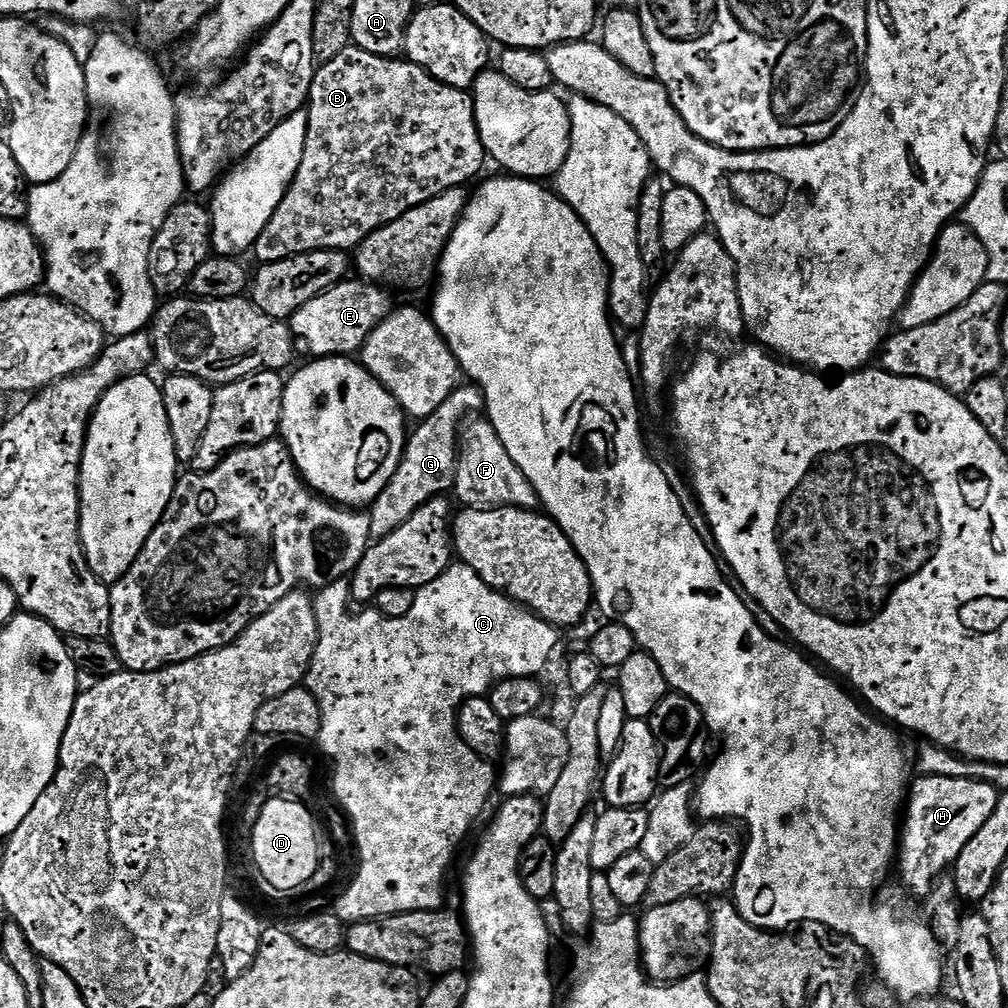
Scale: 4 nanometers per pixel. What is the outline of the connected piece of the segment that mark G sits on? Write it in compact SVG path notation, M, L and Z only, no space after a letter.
M464 382L453 390L450 398L442 402L442 406L438 406L438 410L434 410L434 414L423 417L417 423L420 425L413 432L411 429L404 445L404 453L398 462L398 470L394 470L394 478L390 478L388 485L380 491L378 498L370 505L368 516L373 537L379 538L398 530L398 526L402 526L402 522L406 522L406 518L410 518L410 514L414 514L414 510L421 508L425 502L443 497L453 491L456 482L456 453L460 447L462 425L473 414L483 412L484 396L480 393L480 389L471 382Z

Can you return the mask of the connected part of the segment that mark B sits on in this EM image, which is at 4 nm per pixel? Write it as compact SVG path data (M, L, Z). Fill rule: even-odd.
M355 46L342 50L342 54L338 54L338 58L317 67L316 76L312 79L310 86L306 111L308 113L308 129L298 174L294 174L292 184L286 190L282 202L278 202L278 210L274 210L274 218L270 218L270 222L266 222L266 230L262 230L262 234L258 234L256 239L254 255L257 256L260 264L282 262L291 256L317 252L323 248L355 250L370 234L374 234L374 230L394 222L394 218L402 218L402 214L406 214L406 210L414 210L414 206L422 206L422 202L430 202L430 198L438 198L438 194L442 194L446 190L465 187L469 183L467 180L474 179L484 168L486 153L476 125L475 99L465 89L451 88L443 84L441 80L434 79L425 68L419 68L417 64L413 64L407 58L370 54Z

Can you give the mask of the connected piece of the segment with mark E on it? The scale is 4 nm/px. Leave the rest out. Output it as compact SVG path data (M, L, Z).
M345 278L318 294L318 298L310 298L302 310L292 315L290 327L297 353L305 352L308 358L351 357L359 353L369 334L391 314L394 301L381 285L369 284L360 278L352 279Z

